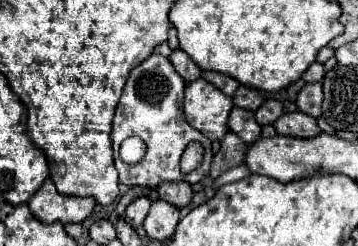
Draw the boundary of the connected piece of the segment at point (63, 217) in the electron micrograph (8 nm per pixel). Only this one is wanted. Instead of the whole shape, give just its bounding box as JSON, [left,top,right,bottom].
[28,179,96,223]

